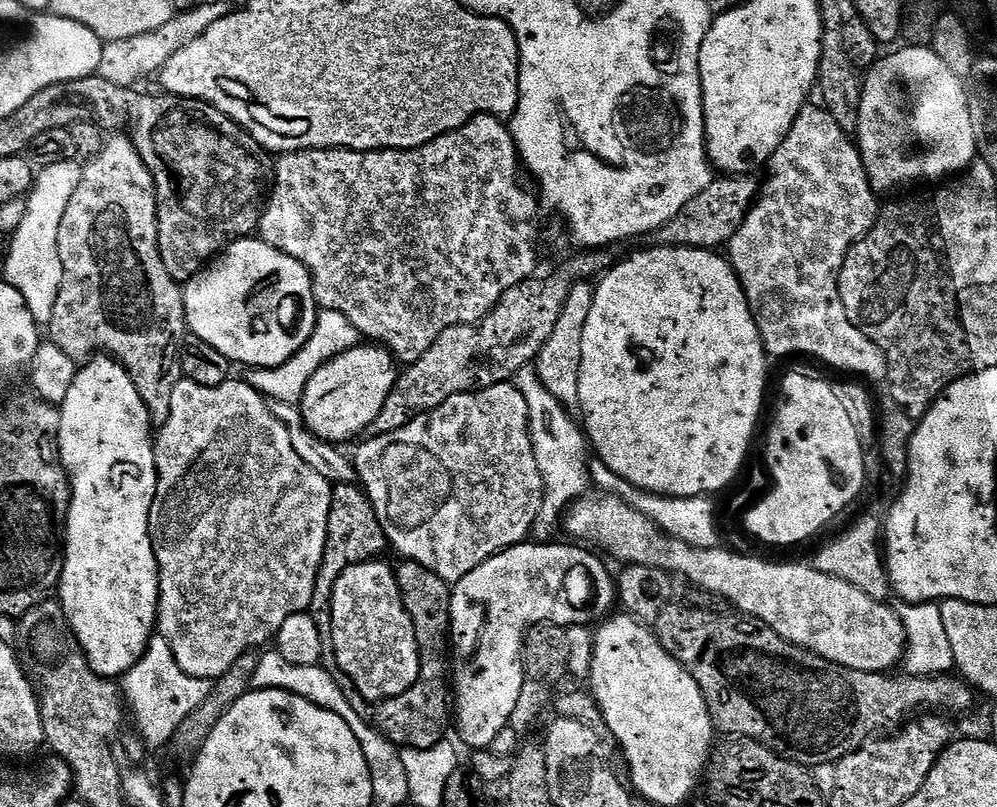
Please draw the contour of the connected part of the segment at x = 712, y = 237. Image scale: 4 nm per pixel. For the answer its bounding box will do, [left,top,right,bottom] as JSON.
[654,175,757,250]

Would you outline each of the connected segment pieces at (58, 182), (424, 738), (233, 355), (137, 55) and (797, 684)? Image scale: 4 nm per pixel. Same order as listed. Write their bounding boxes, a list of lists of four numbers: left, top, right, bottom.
[[4,158,83,326],[370,658,450,750],[182,238,310,369],[98,4,226,89],[654,606,974,765]]

